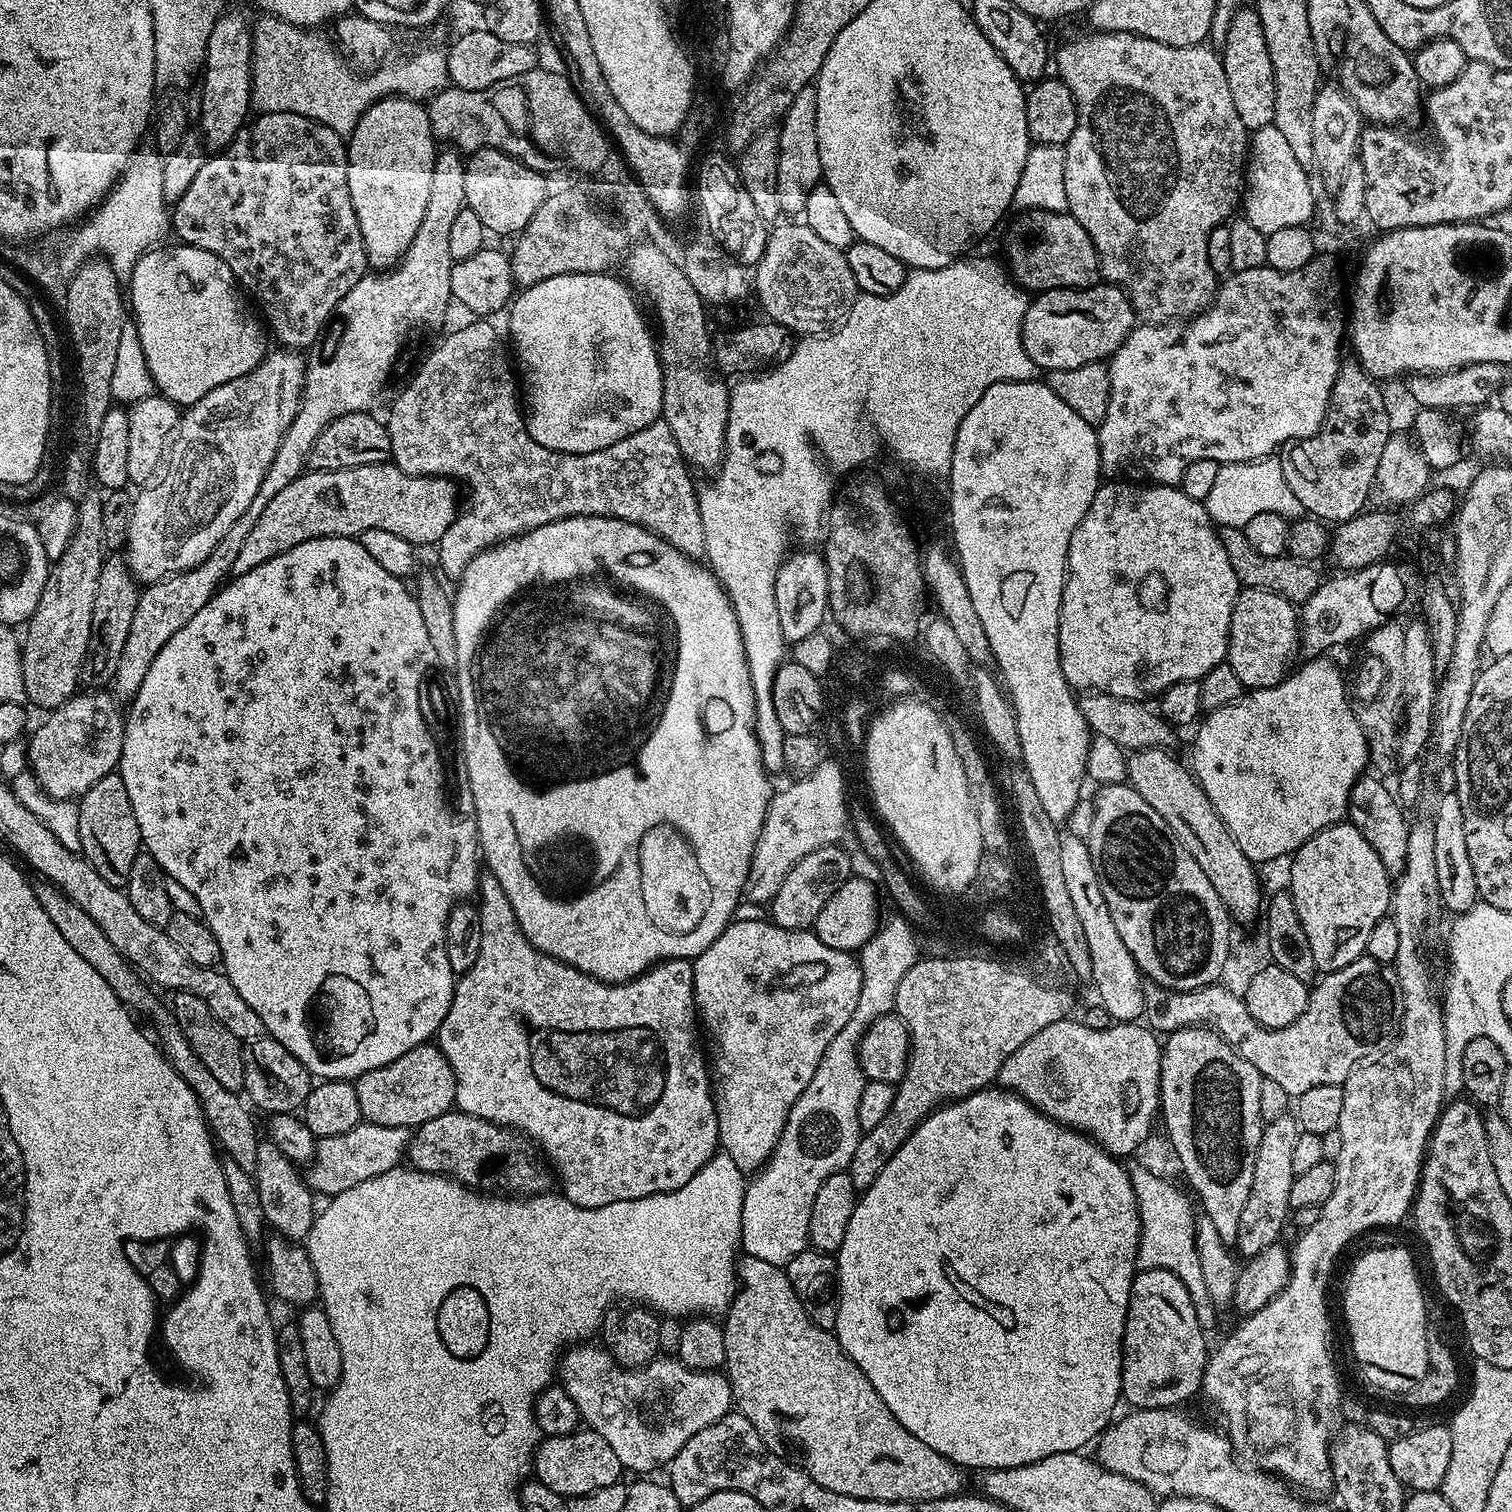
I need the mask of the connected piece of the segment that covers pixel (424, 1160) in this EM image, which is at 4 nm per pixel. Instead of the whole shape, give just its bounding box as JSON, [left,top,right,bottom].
[406,1110,554,1197]

